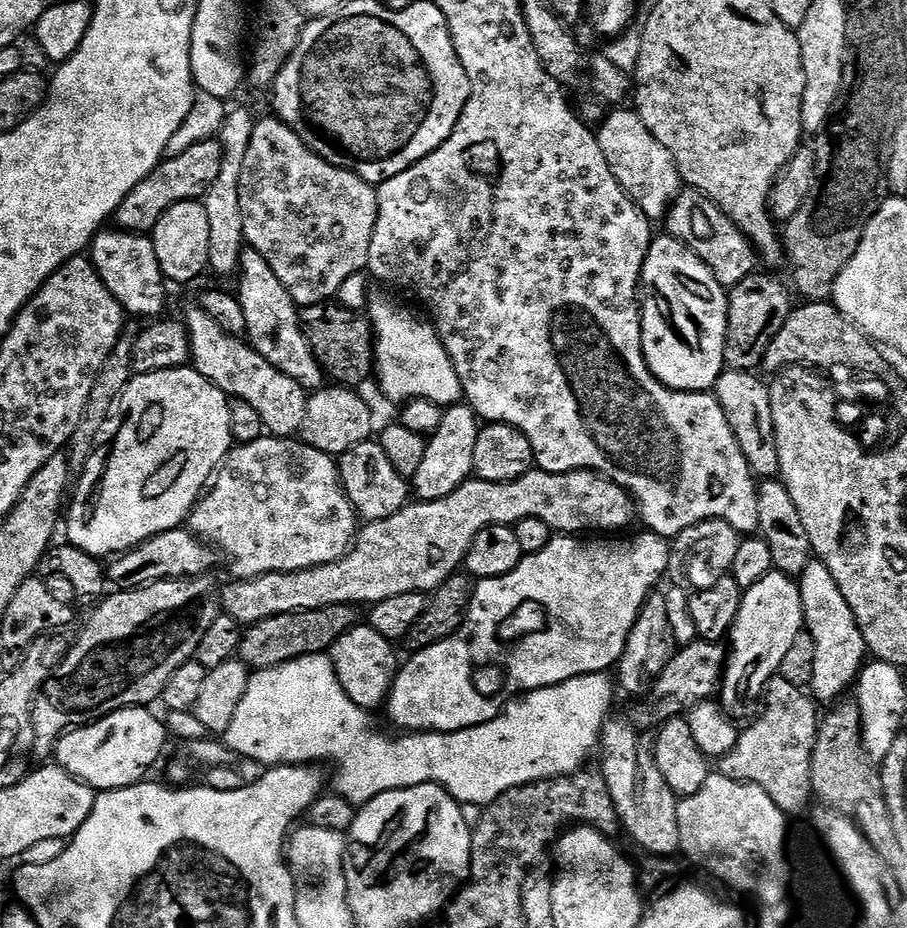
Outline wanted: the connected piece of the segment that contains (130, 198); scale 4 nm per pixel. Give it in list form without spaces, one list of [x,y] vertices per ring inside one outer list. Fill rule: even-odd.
[[[213,138],[198,141],[188,150],[182,151],[182,154],[161,160],[149,176],[142,178],[142,182],[138,182],[138,186],[134,186],[134,190],[130,190],[126,198],[122,198],[114,217],[115,223],[120,223],[117,225],[125,232],[152,233],[158,218],[162,218],[162,214],[166,214],[170,206],[203,197],[214,178],[218,178],[218,170],[222,170],[223,153],[224,147],[219,139]]]

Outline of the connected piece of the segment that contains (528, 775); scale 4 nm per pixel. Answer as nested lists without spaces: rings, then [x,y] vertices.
[[[331,655],[303,656],[273,668],[261,668],[249,675],[246,694],[242,698],[242,702],[238,702],[238,710],[234,710],[234,718],[230,718],[230,726],[222,733],[222,740],[228,744],[230,750],[237,751],[241,758],[247,758],[257,765],[259,765],[258,763],[264,764],[263,766],[275,766],[278,764],[307,765],[309,762],[320,762],[316,760],[329,760],[336,767],[335,795],[346,798],[357,806],[368,804],[375,796],[383,792],[398,790],[401,786],[406,785],[413,788],[419,784],[439,784],[440,787],[445,788],[455,800],[464,806],[469,806],[468,804],[487,806],[494,803],[503,792],[511,788],[517,788],[523,784],[532,784],[535,780],[548,780],[555,776],[571,776],[572,773],[579,772],[585,767],[584,759],[591,754],[592,747],[593,750],[597,747],[601,728],[610,716],[608,707],[612,704],[612,684],[614,688],[613,677],[612,680],[610,677],[611,675],[603,672],[591,672],[585,676],[570,678],[553,688],[539,688],[536,692],[525,692],[519,698],[511,701],[499,716],[473,728],[463,728],[457,732],[413,732],[411,734],[392,734],[396,736],[387,736],[386,733],[379,732],[376,729],[375,722],[368,717],[371,715],[365,709],[359,708],[354,702],[350,702],[346,690],[342,690],[342,682],[338,682],[338,674],[332,665]]]

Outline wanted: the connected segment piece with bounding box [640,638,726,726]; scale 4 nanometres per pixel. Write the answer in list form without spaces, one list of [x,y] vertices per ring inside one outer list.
[[[697,638],[694,642],[677,647],[666,670],[662,670],[662,674],[652,685],[650,695],[643,701],[645,704],[640,708],[641,718],[648,724],[659,726],[673,716],[687,713],[693,704],[713,699],[720,691],[725,663],[726,648],[723,643]]]

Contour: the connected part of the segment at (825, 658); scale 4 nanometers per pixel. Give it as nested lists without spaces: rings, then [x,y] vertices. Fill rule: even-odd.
[[[813,559],[798,578],[798,583],[804,611],[804,626],[814,638],[814,678],[810,692],[817,701],[836,702],[847,693],[844,692],[847,688],[849,691],[855,685],[869,650],[862,638],[862,630],[854,618],[854,610],[850,610],[850,602],[846,602],[842,590],[838,590],[834,574],[826,570],[824,563]]]

